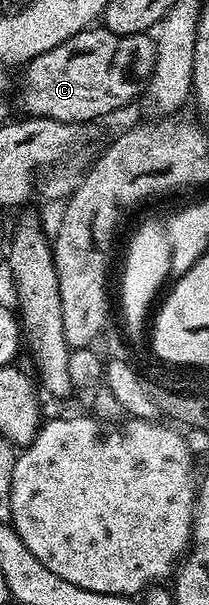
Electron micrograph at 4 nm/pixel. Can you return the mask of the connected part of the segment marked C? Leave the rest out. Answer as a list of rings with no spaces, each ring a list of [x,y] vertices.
[[[89,27],[71,36],[65,43],[43,52],[24,67],[22,83],[22,105],[24,113],[34,117],[51,117],[58,122],[89,124],[126,106],[147,82],[156,62],[156,42],[145,32],[120,35],[106,29]]]

